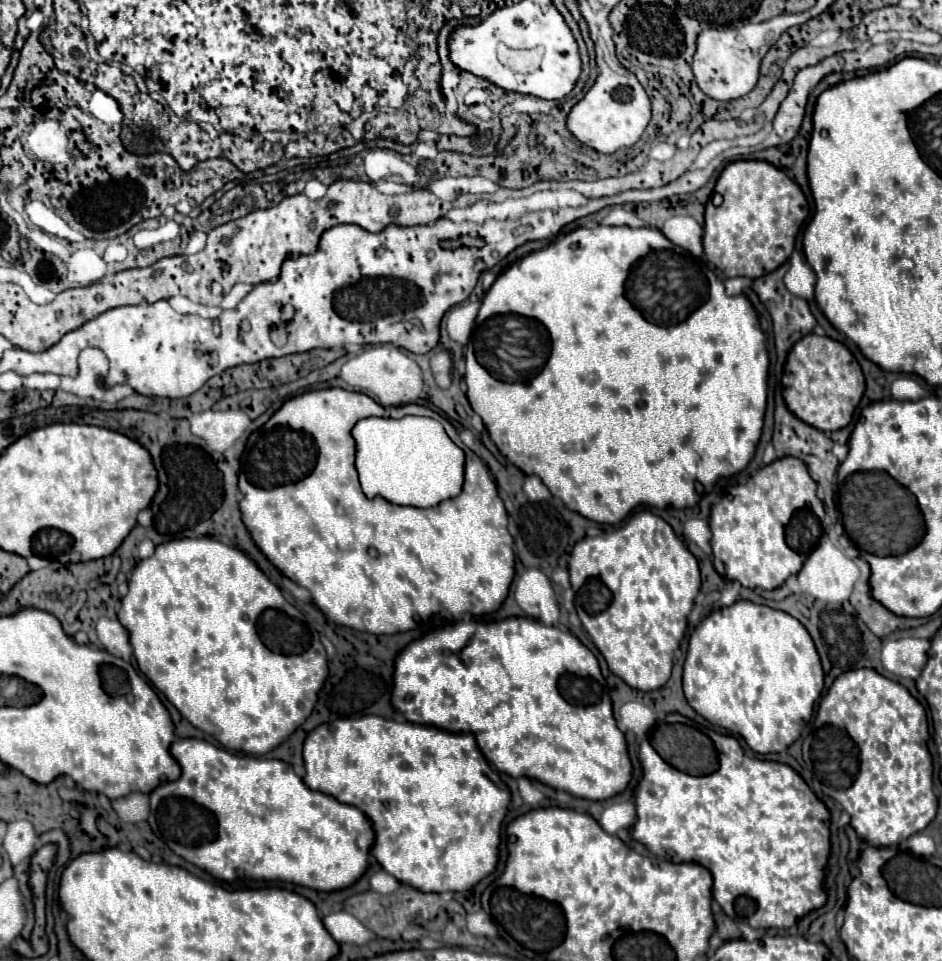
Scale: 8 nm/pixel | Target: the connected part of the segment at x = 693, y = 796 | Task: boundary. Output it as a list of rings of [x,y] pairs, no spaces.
[[[662,724],[656,726],[650,740],[656,752],[648,742],[640,744],[638,756],[644,776],[636,790],[638,822],[632,826],[632,838],[642,842],[648,852],[670,862],[696,862],[708,868],[714,878],[714,900],[730,918],[746,922],[752,928],[788,930],[808,912],[822,908],[828,898],[824,880],[830,858],[830,810],[816,798],[802,776],[788,764],[752,760],[744,756],[740,742],[734,736],[710,730],[708,736],[720,752],[718,770],[718,752],[704,732],[686,724],[674,724],[674,728],[660,726]]]

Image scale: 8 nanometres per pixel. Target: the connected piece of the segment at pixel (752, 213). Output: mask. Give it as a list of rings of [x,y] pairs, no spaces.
[[[764,160],[730,162],[714,188],[724,202],[718,208],[706,208],[704,254],[720,268],[726,278],[760,278],[782,266],[796,242],[796,234],[810,214],[808,200],[800,186],[780,168]]]

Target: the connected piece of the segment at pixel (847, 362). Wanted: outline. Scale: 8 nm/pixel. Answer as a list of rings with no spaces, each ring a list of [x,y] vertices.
[[[808,334],[796,342],[788,354],[782,386],[788,408],[796,412],[800,420],[820,428],[822,432],[834,432],[848,426],[852,420],[852,414],[866,390],[866,380],[860,364],[844,344],[828,336]]]

